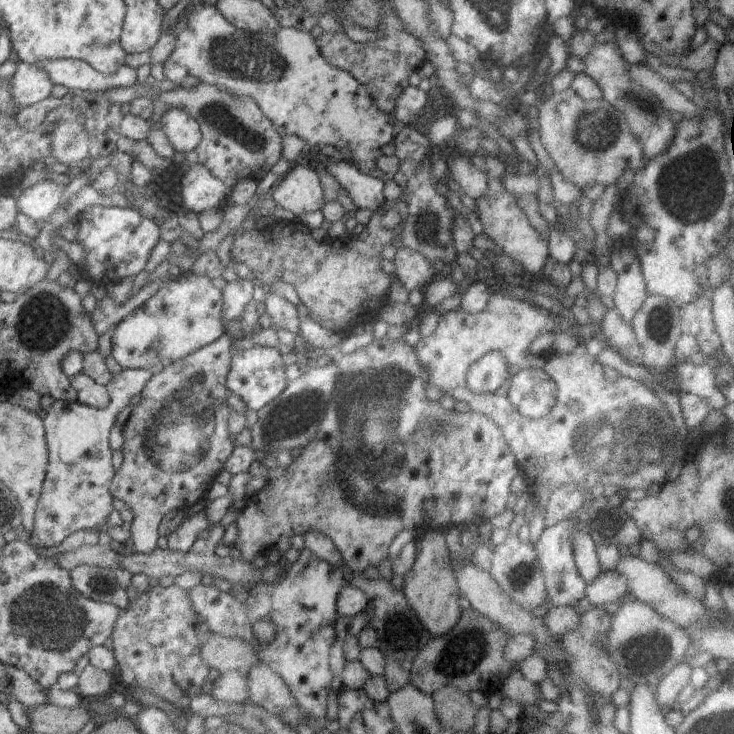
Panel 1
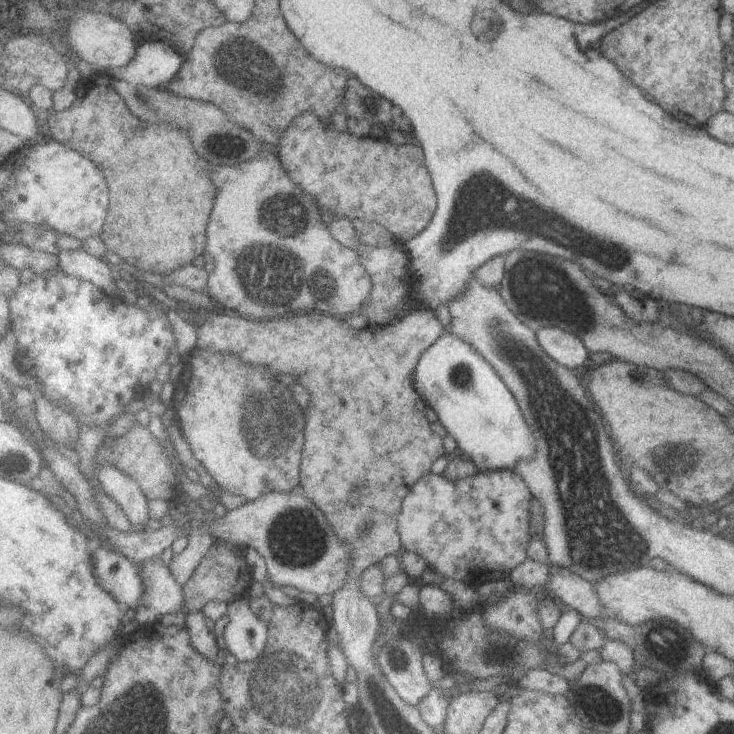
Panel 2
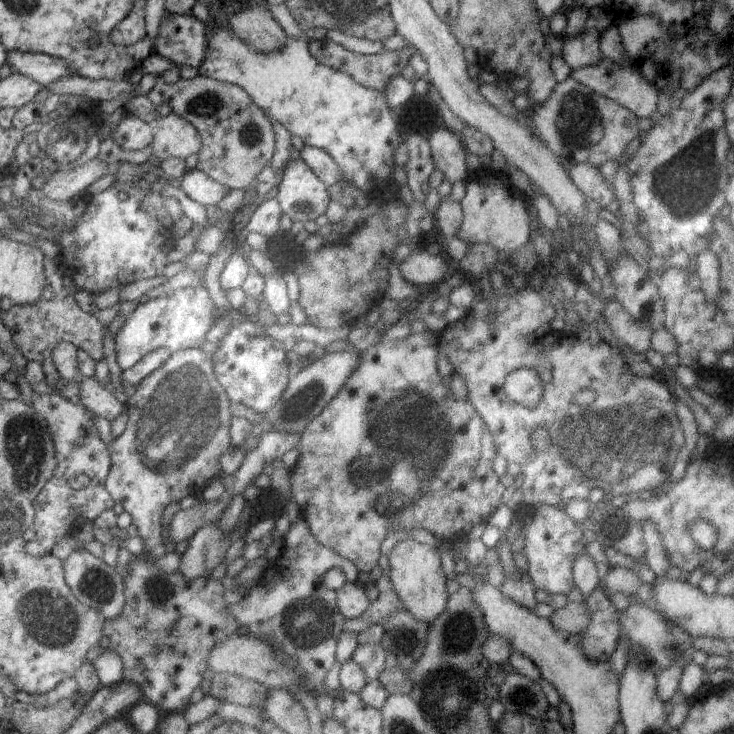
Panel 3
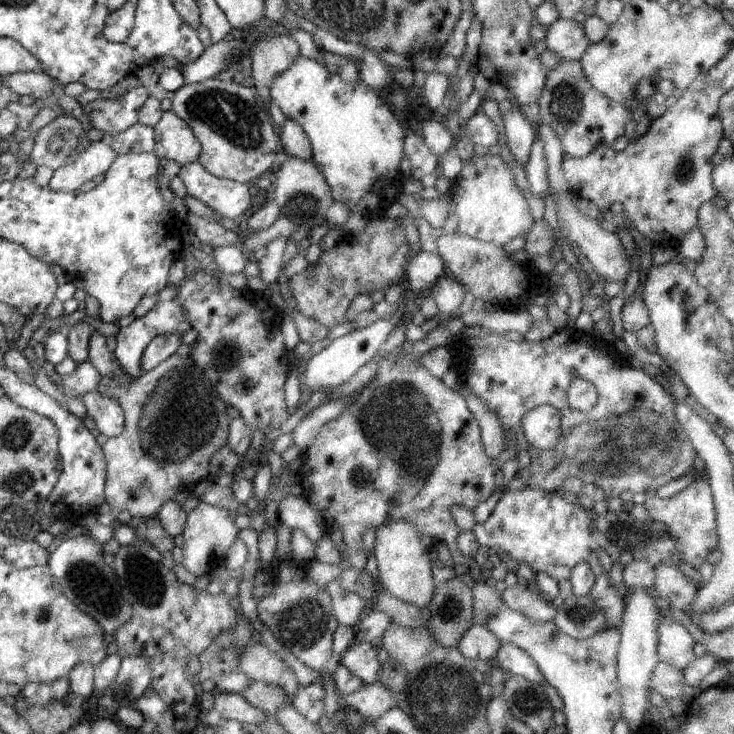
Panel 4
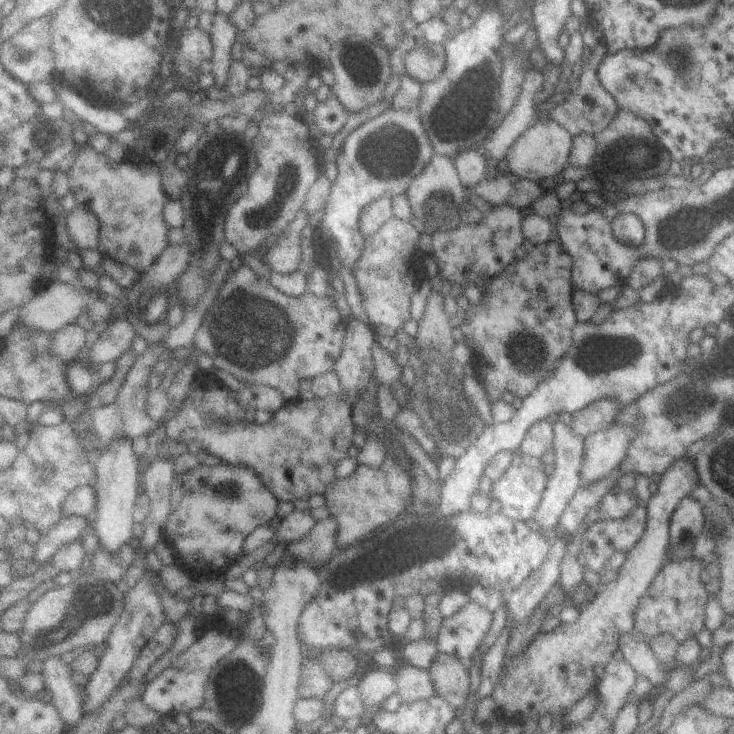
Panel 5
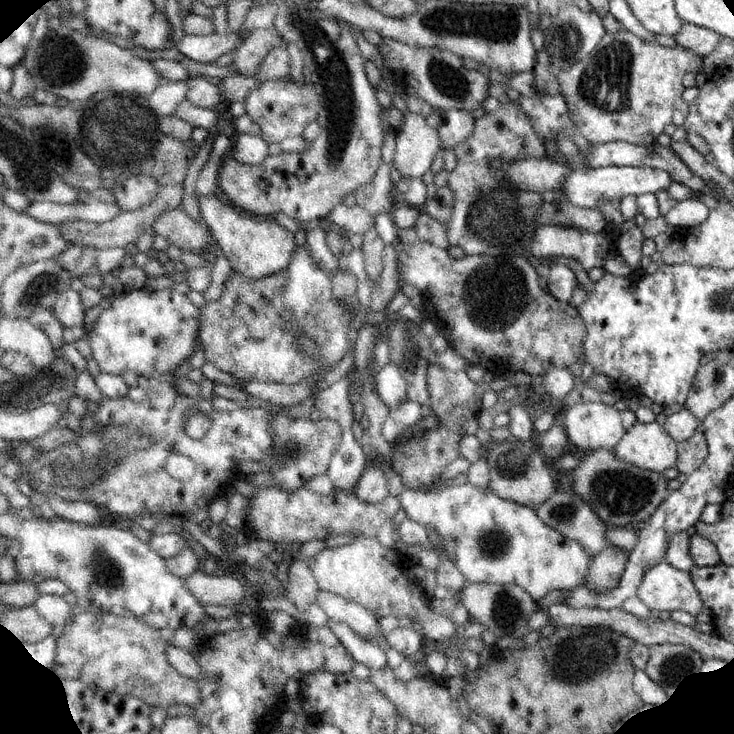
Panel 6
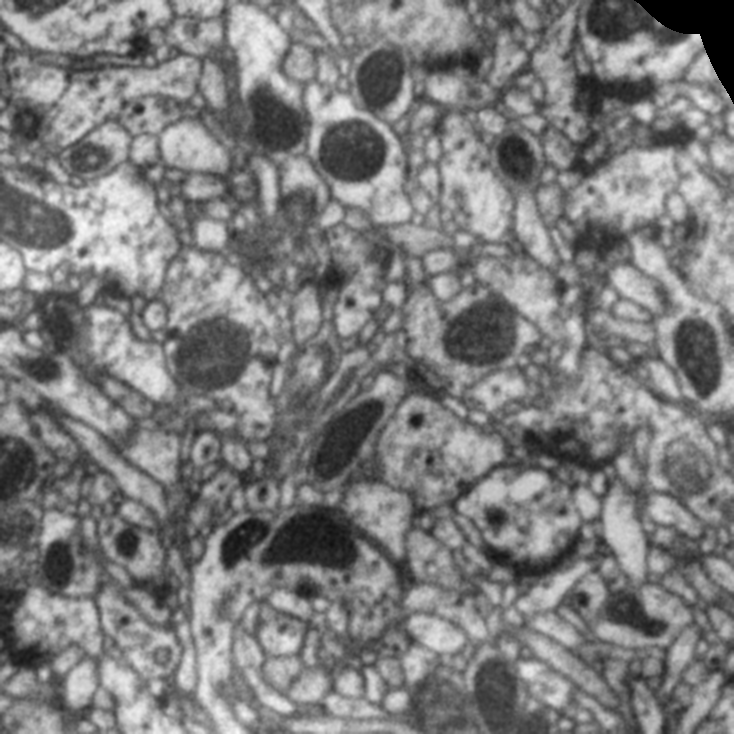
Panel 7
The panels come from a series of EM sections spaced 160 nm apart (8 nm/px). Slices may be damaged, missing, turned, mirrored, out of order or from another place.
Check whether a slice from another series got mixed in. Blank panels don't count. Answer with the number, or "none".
2

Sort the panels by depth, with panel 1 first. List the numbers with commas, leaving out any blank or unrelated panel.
1, 3, 4, 6, 7, 5

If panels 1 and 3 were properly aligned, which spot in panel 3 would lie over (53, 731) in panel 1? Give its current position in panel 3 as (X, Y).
(53, 731)

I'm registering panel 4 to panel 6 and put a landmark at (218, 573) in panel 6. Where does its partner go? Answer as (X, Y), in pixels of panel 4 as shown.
(606, 280)

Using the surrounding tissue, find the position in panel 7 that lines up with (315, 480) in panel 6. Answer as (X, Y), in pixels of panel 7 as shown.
(474, 303)

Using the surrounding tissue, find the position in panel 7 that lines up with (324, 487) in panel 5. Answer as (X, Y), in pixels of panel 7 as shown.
(409, 487)

